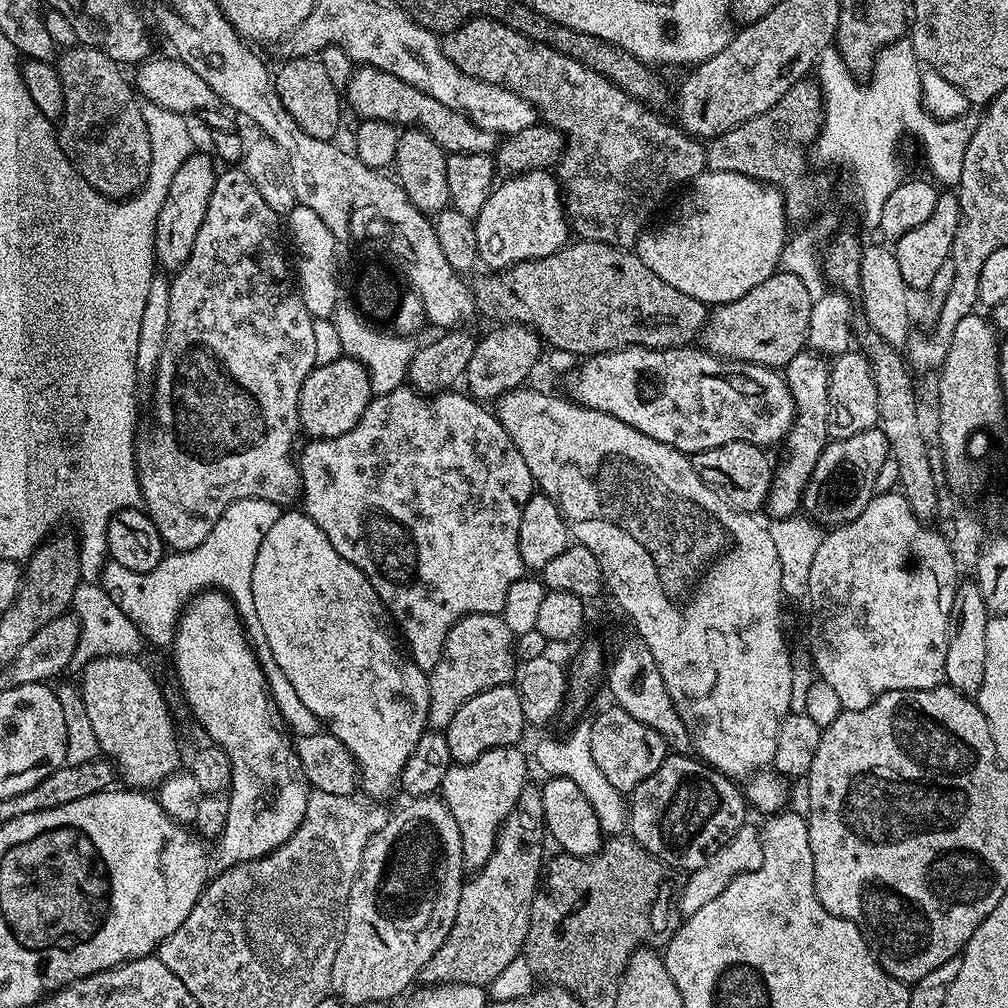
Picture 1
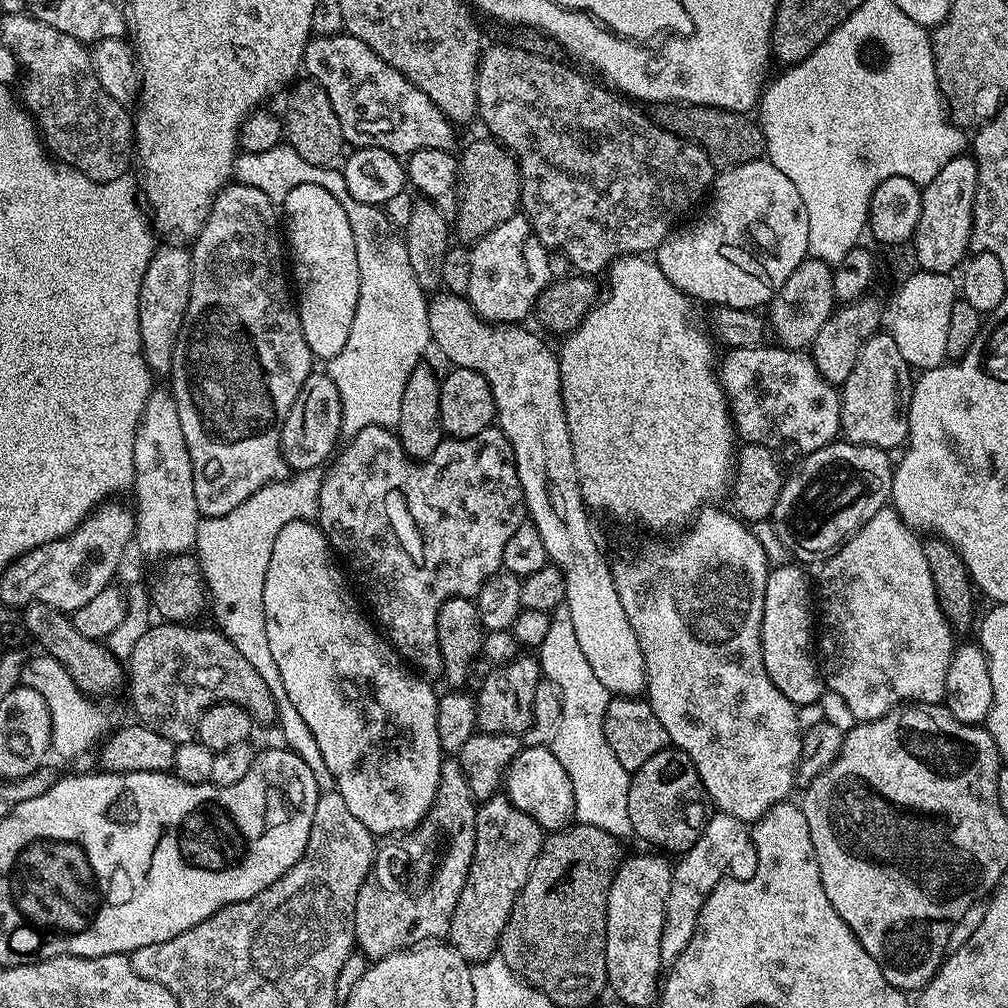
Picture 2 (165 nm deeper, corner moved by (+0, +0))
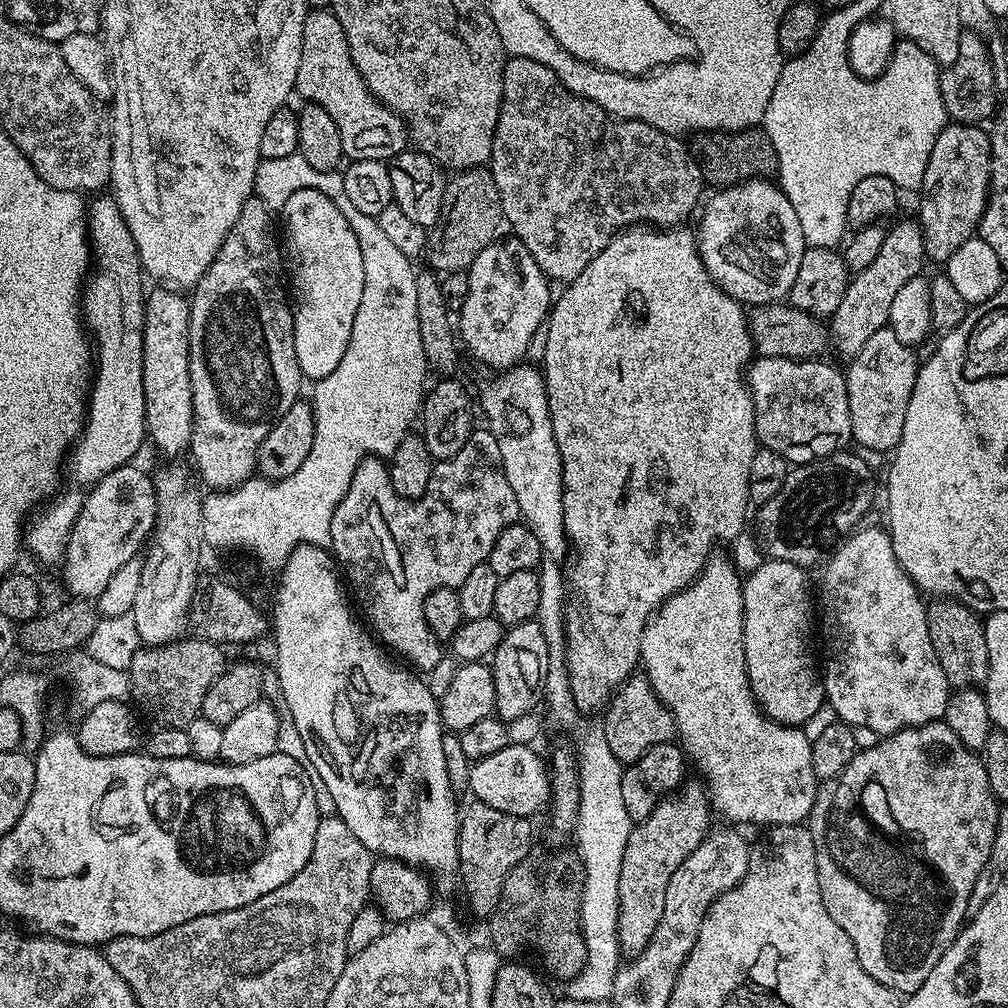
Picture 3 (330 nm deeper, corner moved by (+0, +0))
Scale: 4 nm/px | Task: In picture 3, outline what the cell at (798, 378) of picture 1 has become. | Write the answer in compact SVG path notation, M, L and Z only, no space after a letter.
M912 219L900 220L896 225L891 225L886 234L886 242L882 242L882 251L874 257L874 262L870 262L870 266L866 266L866 270L855 273L849 279L842 303L830 317L831 341L833 338L837 350L845 358L857 356L862 346L870 342L870 334L889 327L890 306L893 305L893 299L906 282L924 272L922 271L924 264L926 265L924 239L919 223Z

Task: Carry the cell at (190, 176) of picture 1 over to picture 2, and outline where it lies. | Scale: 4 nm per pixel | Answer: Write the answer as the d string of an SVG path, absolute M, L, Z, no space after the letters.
M178 246L157 247L146 266L146 274L140 287L140 333L144 361L154 374L171 373L172 359L176 353L176 341L184 326L184 313L188 311L190 286L192 285L192 258Z

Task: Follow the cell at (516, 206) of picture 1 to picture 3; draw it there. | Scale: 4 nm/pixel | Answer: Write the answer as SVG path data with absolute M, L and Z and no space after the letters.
M497 238L483 248L474 258L468 269L470 290L466 293L466 302L462 302L458 313L458 336L463 347L480 364L496 370L507 370L516 367L526 357L527 347L530 346L534 332L546 324L553 302L548 289L549 279L534 262L530 250L522 246L522 242L515 238Z

